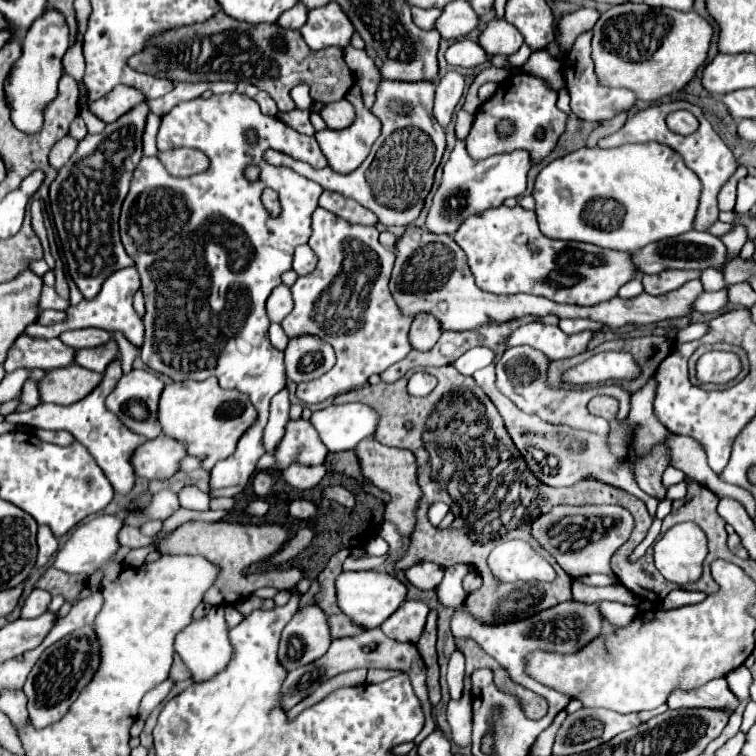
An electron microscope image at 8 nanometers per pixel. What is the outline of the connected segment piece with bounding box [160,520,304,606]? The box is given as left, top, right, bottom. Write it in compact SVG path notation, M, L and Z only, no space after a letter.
M192 520L182 526L178 526L162 544L160 552L162 554L200 554L208 560L212 560L216 566L222 568L216 584L206 592L204 602L210 602L214 606L222 604L236 604L238 600L246 598L252 594L256 588L262 586L272 586L276 590L292 590L302 578L304 570L302 568L288 568L288 570L266 570L266 572L254 572L246 576L246 570L272 554L280 552L282 546L290 540L290 530L286 526L278 524L236 524L236 522L200 522Z

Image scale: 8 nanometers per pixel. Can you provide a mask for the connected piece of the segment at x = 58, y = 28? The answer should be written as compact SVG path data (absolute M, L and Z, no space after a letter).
M48 6L44 16L36 18L22 40L22 58L14 62L12 72L4 84L8 104L12 108L12 122L22 132L38 132L42 128L42 110L56 98L58 80L62 76L62 56L68 50L68 26L62 12Z

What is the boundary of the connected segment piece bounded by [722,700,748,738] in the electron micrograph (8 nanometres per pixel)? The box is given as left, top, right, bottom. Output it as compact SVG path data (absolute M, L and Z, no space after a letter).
M740 700L740 706L736 708L736 712L732 712L728 726L722 730L722 732L724 732L724 734L722 734L724 738L730 738L730 736L734 736L734 734L740 730L740 724L742 724L742 712L744 712L746 704L748 704L748 700Z

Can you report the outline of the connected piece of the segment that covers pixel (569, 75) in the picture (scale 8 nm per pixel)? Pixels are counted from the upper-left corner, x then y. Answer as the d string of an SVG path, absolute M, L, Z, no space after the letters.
M592 30L582 32L574 40L574 46L562 58L562 74L564 74L564 80L566 80L566 88L570 92L570 108L572 108L572 112L582 120L602 122L602 120L614 118L622 110L630 110L634 106L634 102L636 102L636 94L632 90L626 90L626 88L616 88L614 90L614 88L608 88L608 86L600 84L600 80L598 80L598 76L594 72L592 58L590 58L590 40L592 40Z

